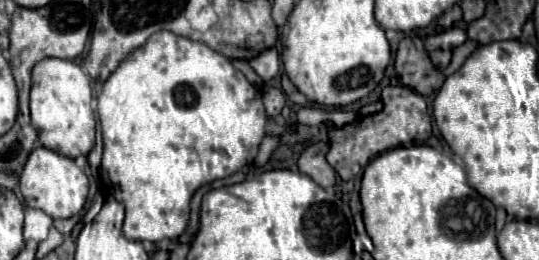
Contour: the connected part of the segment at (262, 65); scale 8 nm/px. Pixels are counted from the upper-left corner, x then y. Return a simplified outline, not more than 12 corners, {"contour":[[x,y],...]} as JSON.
{"contour":[[263,51],[251,67],[263,81],[279,71],[279,53]]}

